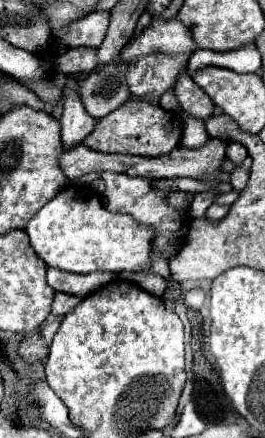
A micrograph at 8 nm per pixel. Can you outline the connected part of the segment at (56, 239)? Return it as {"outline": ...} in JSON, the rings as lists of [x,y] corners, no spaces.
{"outline":[[[65,187],[59,191],[27,225],[27,235],[35,253],[47,263],[69,273],[95,273],[95,271],[141,271],[151,265],[151,271],[167,277],[167,259],[151,251],[153,231],[143,227],[131,215],[107,211],[97,195],[83,195],[81,187]]]}

